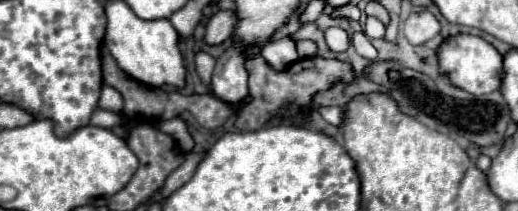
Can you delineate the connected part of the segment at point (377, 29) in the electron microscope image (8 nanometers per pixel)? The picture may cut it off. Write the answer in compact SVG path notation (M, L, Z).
M367 17L363 33L365 33L367 37L379 37L379 39L381 39L381 37L385 35L385 25L383 25L377 17Z

